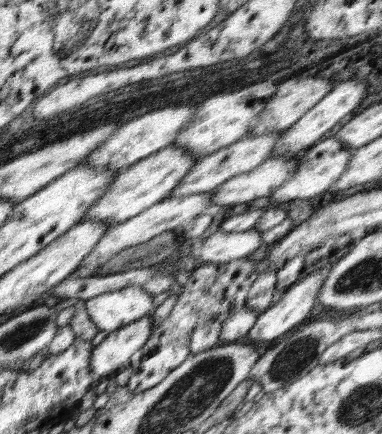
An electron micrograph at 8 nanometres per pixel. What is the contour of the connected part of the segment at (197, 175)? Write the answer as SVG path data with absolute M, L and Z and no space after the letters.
M278 131L266 133L265 135L258 135L256 137L246 136L244 139L238 140L237 143L230 144L228 147L221 148L220 151L214 152L212 155L202 157L194 164L189 174L182 180L178 187L174 188L172 196L180 197L182 195L190 195L194 193L201 193L212 191L217 188L222 182L234 178L238 174L252 170L259 164L270 159L274 146L280 138Z

